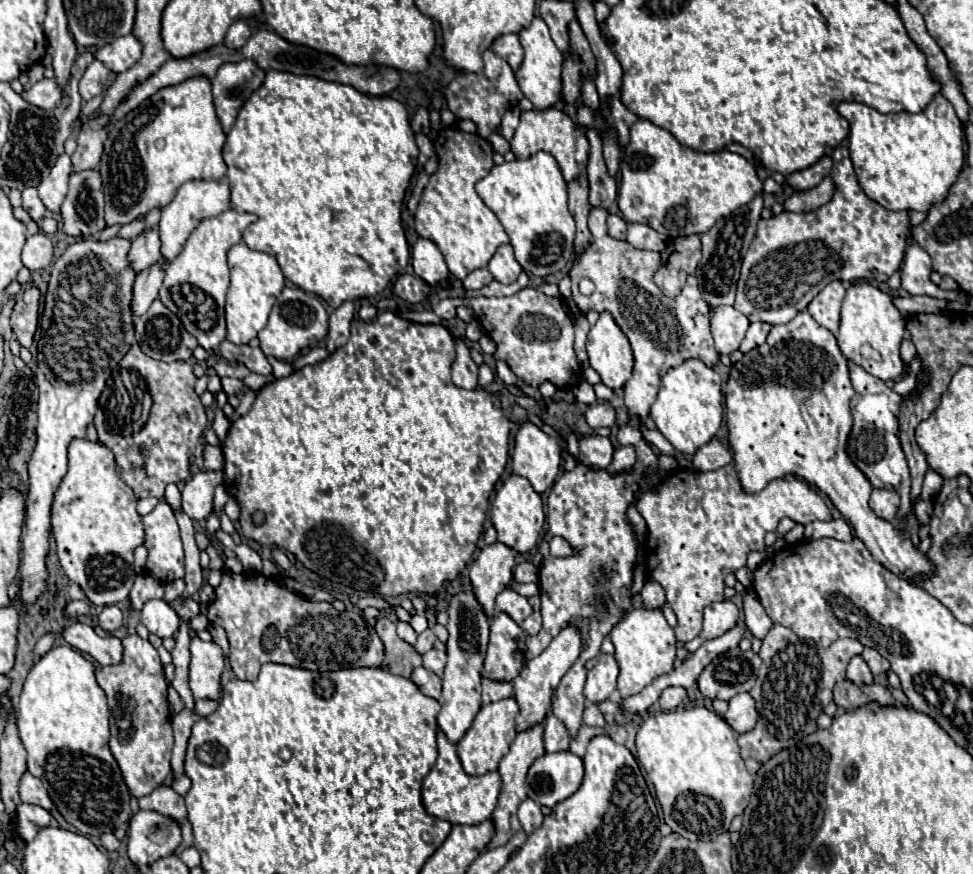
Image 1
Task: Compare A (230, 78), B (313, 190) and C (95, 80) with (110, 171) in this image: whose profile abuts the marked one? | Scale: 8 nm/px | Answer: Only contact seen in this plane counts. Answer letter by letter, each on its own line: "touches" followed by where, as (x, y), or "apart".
A: touches (215, 109)
B: touches (223, 157)
C: apart

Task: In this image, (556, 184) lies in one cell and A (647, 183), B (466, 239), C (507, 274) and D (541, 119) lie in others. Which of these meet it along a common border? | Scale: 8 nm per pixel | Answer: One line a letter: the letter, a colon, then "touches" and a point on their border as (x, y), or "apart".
A: apart
B: touches (490, 208)
C: touches (515, 257)
D: touches (551, 156)

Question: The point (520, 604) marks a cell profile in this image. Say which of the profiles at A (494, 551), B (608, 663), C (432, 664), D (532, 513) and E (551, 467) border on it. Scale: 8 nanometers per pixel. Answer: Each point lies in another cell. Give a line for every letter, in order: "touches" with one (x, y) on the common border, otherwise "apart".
A: touches (497, 595)
B: apart
C: apart
D: apart
E: apart

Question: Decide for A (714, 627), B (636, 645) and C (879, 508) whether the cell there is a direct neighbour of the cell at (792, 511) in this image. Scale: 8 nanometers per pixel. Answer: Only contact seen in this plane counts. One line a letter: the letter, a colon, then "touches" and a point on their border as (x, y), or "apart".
A: touches (702, 613)
B: touches (674, 634)
C: apart

